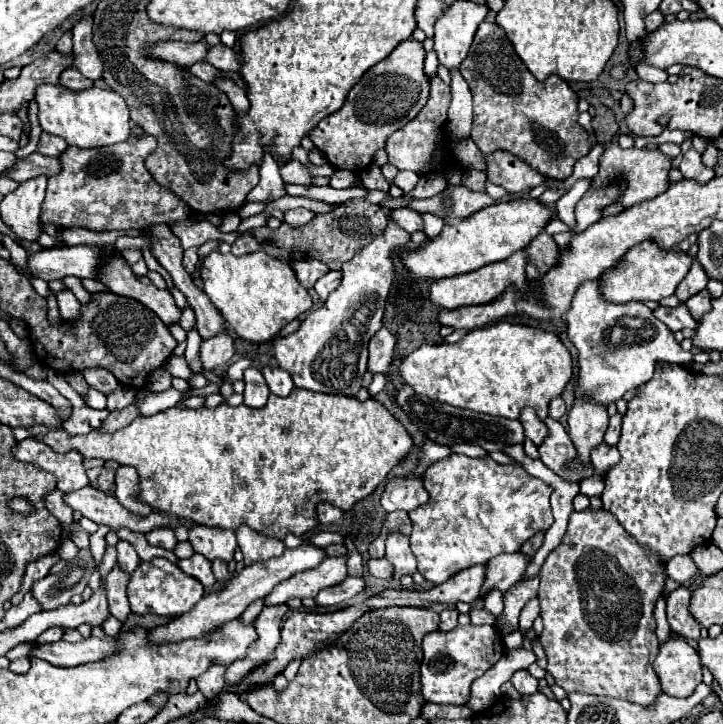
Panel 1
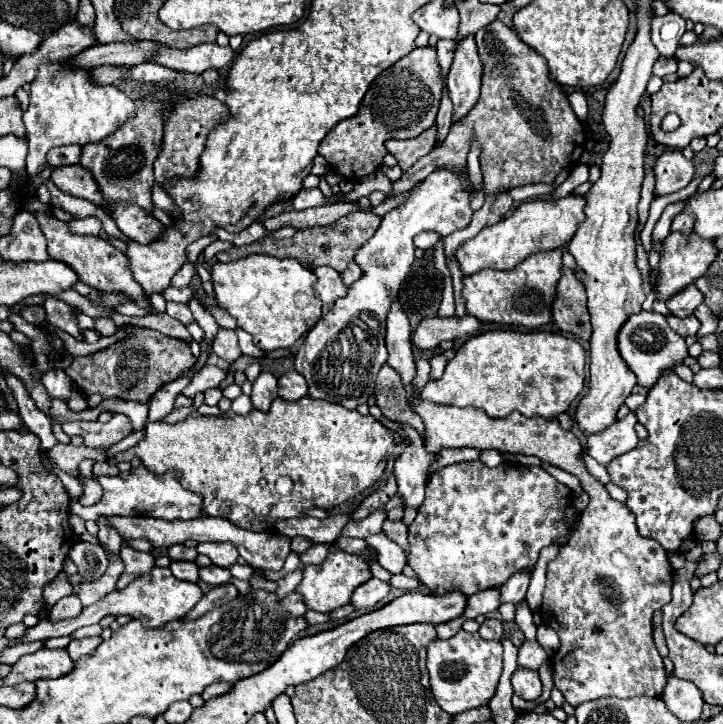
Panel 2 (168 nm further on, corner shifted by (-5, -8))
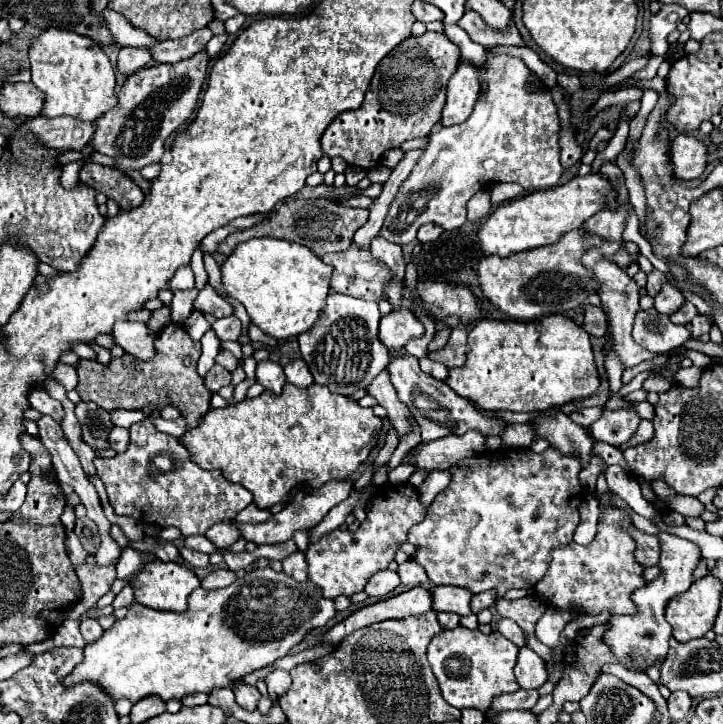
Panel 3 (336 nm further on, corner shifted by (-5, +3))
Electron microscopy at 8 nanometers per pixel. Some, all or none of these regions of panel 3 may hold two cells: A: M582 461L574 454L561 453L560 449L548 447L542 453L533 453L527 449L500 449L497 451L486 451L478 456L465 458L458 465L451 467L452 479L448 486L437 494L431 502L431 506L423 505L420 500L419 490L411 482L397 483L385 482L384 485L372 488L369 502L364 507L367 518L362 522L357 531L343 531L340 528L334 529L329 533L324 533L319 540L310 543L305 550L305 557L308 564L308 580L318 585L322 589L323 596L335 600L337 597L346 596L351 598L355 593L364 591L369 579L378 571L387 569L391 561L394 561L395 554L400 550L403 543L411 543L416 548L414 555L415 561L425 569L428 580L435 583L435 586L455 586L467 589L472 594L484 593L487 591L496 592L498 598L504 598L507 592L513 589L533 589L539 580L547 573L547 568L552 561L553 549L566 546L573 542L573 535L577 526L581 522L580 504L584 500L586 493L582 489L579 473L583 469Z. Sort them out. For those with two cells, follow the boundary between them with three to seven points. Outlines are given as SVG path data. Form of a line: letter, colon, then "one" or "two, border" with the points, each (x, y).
A: two, border (428, 506), (426, 515), (407, 534), (408, 541)

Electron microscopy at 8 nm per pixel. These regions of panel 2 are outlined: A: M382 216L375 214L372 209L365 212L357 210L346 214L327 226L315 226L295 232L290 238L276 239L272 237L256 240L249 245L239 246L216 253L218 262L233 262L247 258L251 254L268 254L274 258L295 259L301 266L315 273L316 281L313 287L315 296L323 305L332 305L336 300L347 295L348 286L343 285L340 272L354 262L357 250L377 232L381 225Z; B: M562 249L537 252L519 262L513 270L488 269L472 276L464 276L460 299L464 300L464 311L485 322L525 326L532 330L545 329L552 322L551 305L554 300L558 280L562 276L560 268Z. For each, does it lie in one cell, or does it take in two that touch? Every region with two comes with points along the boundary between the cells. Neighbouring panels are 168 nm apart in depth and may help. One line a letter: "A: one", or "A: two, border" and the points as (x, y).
A: two, border (312, 271), (318, 265), (329, 265), (339, 272)
B: one

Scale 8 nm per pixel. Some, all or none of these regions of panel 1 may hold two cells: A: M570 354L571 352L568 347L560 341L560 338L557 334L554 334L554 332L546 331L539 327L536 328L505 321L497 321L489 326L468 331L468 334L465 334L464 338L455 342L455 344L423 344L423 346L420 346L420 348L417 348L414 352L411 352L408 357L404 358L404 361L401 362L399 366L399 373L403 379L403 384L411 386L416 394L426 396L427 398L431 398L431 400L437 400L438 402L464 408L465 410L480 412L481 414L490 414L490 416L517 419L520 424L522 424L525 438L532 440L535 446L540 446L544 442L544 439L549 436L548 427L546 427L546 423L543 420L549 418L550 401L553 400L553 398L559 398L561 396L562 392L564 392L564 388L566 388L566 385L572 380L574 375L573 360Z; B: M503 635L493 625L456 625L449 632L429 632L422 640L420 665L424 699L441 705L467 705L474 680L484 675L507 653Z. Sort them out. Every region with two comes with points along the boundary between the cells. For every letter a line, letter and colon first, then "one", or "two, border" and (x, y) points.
A: two, border (517, 419), (519, 412), (528, 406), (534, 410), (542, 421)
B: one

